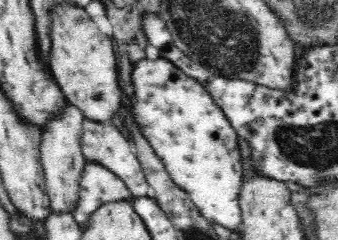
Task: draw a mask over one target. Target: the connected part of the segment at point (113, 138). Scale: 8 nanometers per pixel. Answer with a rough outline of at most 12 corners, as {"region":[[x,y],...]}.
{"region":[[83,120],[86,162],[119,177],[151,198],[135,147],[113,124]]}

